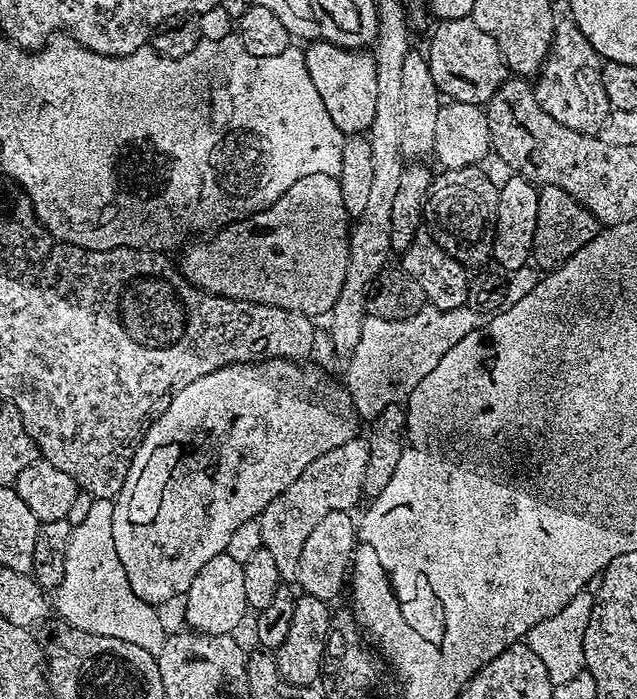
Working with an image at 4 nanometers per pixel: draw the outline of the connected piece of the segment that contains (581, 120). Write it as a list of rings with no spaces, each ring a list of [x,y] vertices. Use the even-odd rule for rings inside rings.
[[[557,19],[548,56],[534,80],[534,91],[538,106],[542,106],[554,122],[562,122],[562,126],[570,126],[570,130],[595,136],[602,122],[606,122],[610,105],[606,86],[602,86],[602,57],[572,19]]]

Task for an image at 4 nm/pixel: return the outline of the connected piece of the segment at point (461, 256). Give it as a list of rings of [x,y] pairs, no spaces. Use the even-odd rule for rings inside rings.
[[[479,165],[438,172],[428,188],[425,223],[448,254],[467,268],[483,267],[491,259],[499,187]]]

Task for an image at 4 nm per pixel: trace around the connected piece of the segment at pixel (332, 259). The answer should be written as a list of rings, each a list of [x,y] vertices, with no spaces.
[[[306,174],[306,178],[298,178],[269,208],[215,229],[209,240],[189,243],[183,249],[184,257],[178,260],[178,267],[193,288],[203,288],[215,296],[269,304],[319,318],[338,300],[338,290],[346,276],[349,231],[350,217],[344,209],[339,179],[330,174]]]

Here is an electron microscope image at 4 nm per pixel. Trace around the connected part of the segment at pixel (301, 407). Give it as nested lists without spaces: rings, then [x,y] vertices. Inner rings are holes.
[[[277,358],[274,360],[257,360],[247,364],[227,364],[210,374],[202,374],[190,386],[178,390],[173,394],[172,401],[164,412],[157,415],[156,421],[144,430],[144,437],[132,459],[130,470],[126,474],[126,482],[114,501],[114,550],[118,550],[118,562],[122,562],[122,570],[126,570],[126,578],[130,582],[132,592],[140,600],[145,600],[153,606],[161,606],[175,596],[183,597],[190,590],[191,580],[198,575],[200,565],[209,562],[215,555],[222,555],[228,551],[230,534],[242,526],[242,522],[255,520],[264,508],[282,494],[284,490],[310,465],[319,455],[329,453],[330,450],[343,446],[358,436],[362,428],[362,419],[356,412],[351,394],[338,379],[327,380],[312,362],[297,362]]]

